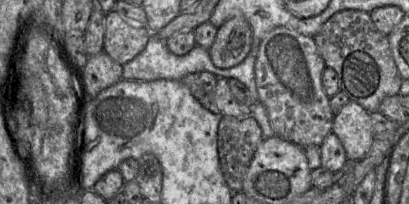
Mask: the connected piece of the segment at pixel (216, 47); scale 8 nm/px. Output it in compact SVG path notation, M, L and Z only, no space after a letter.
M243 16L225 21L208 49L216 67L226 69L240 64L251 50L252 30Z

